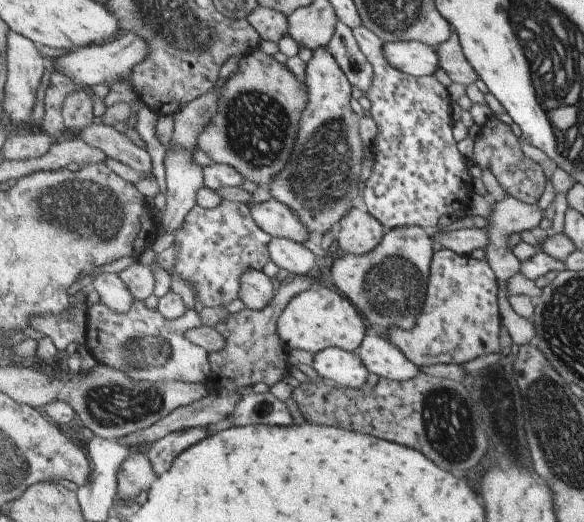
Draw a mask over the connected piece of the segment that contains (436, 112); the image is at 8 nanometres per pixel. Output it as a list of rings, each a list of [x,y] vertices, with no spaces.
[[[365,26],[355,28],[354,34],[360,50],[372,63],[375,79],[372,88],[366,93],[372,107],[371,117],[379,128],[372,157],[376,167],[365,183],[363,199],[369,212],[386,231],[402,227],[419,226],[426,231],[434,231],[440,217],[450,213],[458,213],[470,208],[470,201],[474,195],[472,175],[466,165],[466,159],[458,151],[458,143],[452,133],[452,101],[448,89],[436,77],[423,76],[416,78],[398,69],[393,69],[383,55],[382,42],[378,35],[369,31]]]

